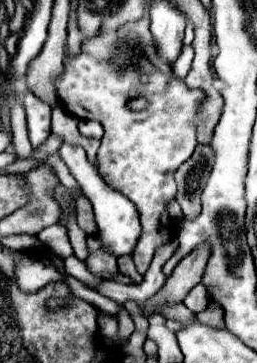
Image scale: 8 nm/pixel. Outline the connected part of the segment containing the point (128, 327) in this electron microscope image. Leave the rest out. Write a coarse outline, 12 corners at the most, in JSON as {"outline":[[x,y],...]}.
{"outline":[[123,306],[116,317],[119,336],[128,338],[135,330],[133,320]]}

